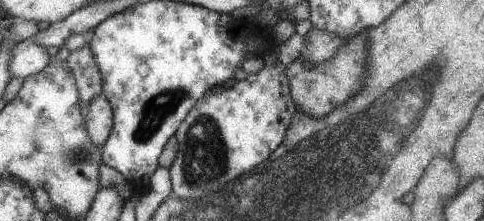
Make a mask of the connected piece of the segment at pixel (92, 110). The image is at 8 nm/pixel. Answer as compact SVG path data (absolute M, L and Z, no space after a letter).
M101 93L94 100L88 101L87 107L84 117L87 117L88 137L92 139L92 145L102 145L114 124L111 104Z

